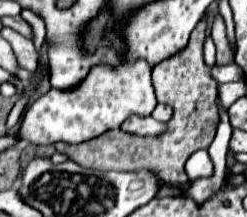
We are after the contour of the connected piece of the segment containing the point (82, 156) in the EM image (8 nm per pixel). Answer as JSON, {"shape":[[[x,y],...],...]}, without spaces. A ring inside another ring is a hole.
{"shape":[[[203,17],[189,37],[189,45],[177,53],[177,57],[169,57],[169,61],[161,61],[152,69],[152,83],[159,103],[167,103],[173,109],[173,117],[165,123],[167,131],[155,137],[139,137],[125,133],[121,129],[109,129],[101,137],[93,141],[83,141],[77,145],[55,143],[55,149],[69,159],[73,159],[81,167],[91,167],[97,171],[135,171],[135,169],[155,169],[157,175],[167,183],[185,185],[189,181],[185,173],[185,161],[191,153],[199,149],[207,149],[215,137],[219,125],[219,109],[217,109],[217,87],[213,81],[211,67],[203,61],[203,41],[207,31],[207,17]]]}

